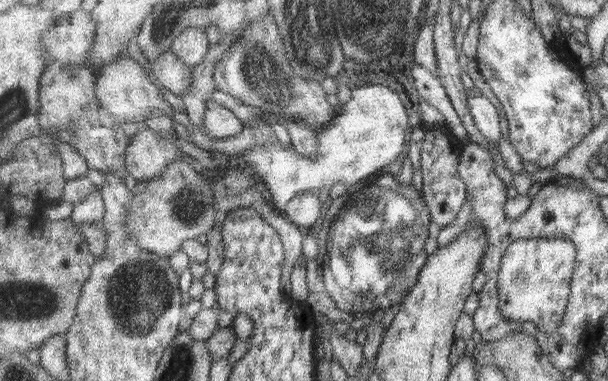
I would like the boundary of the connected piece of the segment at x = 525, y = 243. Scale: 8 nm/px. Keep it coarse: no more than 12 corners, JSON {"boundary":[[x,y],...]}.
{"boundary":[[512,243],[498,278],[502,315],[556,333],[576,244]]}

